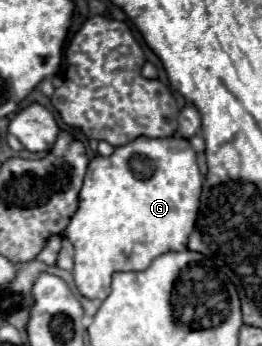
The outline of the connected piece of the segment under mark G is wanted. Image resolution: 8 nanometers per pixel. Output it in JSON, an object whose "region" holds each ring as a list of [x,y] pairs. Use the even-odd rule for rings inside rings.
{"region":[[[179,136],[137,138],[115,148],[109,158],[93,158],[79,194],[79,210],[65,230],[75,248],[73,276],[79,292],[91,300],[105,300],[115,272],[141,272],[165,252],[187,250],[201,184],[195,150]]]}

